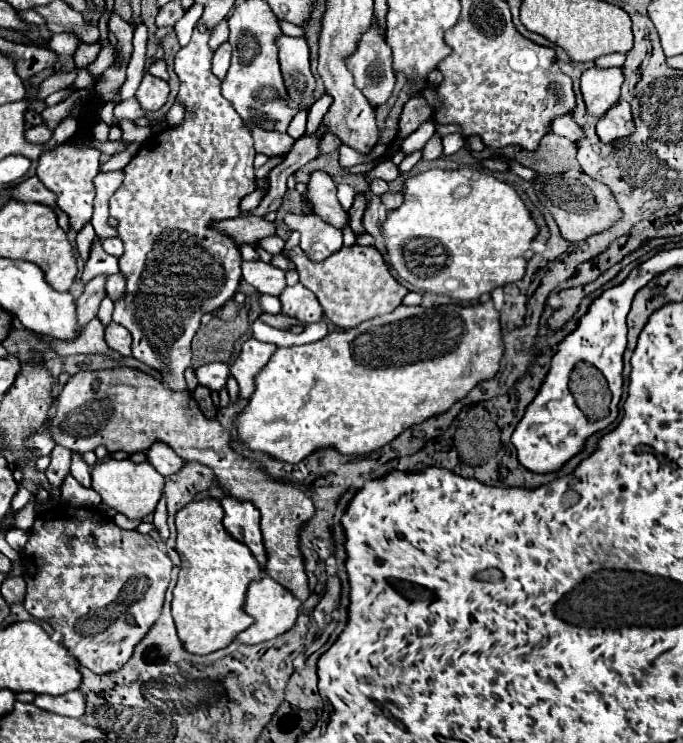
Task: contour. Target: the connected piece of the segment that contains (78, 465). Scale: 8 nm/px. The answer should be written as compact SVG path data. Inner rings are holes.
M73 454L73 462L71 462L71 476L83 484L83 486L91 486L91 474L89 474L89 466L81 460L79 454Z

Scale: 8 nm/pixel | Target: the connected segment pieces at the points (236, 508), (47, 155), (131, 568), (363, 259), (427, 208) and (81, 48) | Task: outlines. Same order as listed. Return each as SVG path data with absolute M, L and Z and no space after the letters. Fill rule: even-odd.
M225 496L221 504L217 498L193 500L175 514L181 572L173 588L171 614L187 652L209 654L213 650L225 648L241 630L253 624L253 618L247 616L241 606L247 584L251 580L263 578L261 566L265 568L265 548L261 542L259 518L261 514L251 502L235 500L233 496Z
M83 104L85 112L81 112L81 120L79 120L79 130L75 132L75 136L71 140L67 140L65 144L59 144L57 148L53 148L51 152L43 152L43 156L39 156L37 162L37 176L39 180L55 192L57 196L57 204L63 212L69 214L69 224L75 232L79 232L83 228L85 222L91 220L93 214L93 198L95 198L95 186L93 186L93 178L99 174L99 156L101 150L85 144L87 140L93 140L93 122L97 118L97 108L95 104Z
M57 504L37 514L29 540L21 552L21 560L27 582L27 594L23 600L25 610L33 618L47 622L53 630L61 632L69 654L95 674L119 670L131 658L135 644L161 614L173 566L149 534L123 530L115 526L113 518L97 508L73 508L69 504Z
M295 246L289 252L289 258L297 266L299 282L313 290L319 298L325 318L341 328L355 328L365 320L393 312L409 292L389 274L383 256L373 246L343 246L339 252L335 252L335 256L329 256L321 262L307 260L307 254Z
M435 168L417 176L407 176L401 194L403 204L387 212L387 218L381 222L381 236L387 248L389 264L403 284L423 292L469 302L477 300L485 292L491 292L495 286L523 278L527 264L525 252L529 250L529 242L537 236L537 226L515 188L479 170Z
M99 41L94 44L80 44L73 55L76 67L79 69L86 68L97 58L100 50Z

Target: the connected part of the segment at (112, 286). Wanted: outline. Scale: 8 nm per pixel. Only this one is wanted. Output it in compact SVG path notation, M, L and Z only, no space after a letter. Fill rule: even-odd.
M113 274L107 278L107 294L111 296L113 302L123 294L123 290L125 290L125 280L121 274Z

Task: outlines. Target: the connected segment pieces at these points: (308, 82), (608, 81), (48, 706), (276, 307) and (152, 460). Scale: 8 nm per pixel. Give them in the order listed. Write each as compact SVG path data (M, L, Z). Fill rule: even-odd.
M277 36L275 44L279 48L279 64L281 74L287 84L287 92L291 96L291 106L299 106L307 110L313 104L315 78L309 70L309 46L303 38L293 36Z
M589 68L581 76L581 94L589 116L601 118L619 100L619 88L623 84L621 68Z
M79 690L61 694L61 696L43 694L43 696L37 696L33 700L33 704L41 710L47 710L47 712L53 712L59 716L69 716L69 718L77 718L85 712L85 698Z
M261 294L261 296L259 296L259 306L261 306L263 312L269 312L269 314L279 314L279 312L281 312L281 302L279 302L279 298L269 296L269 294Z
M157 442L153 444L151 448L145 450L145 456L147 456L147 462L163 476L169 476L169 474L175 474L183 464L185 460L179 458L167 444L163 442Z

